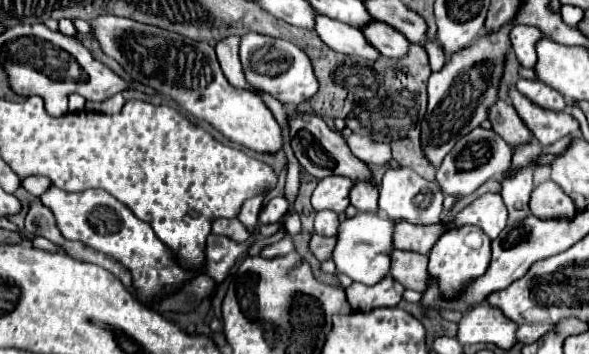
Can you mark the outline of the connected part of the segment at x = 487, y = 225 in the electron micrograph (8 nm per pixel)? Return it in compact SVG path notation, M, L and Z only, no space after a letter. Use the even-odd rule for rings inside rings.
M482 195L474 203L470 203L464 211L458 213L456 225L466 225L468 221L476 227L480 227L490 239L496 239L502 229L506 227L508 209L500 195Z

